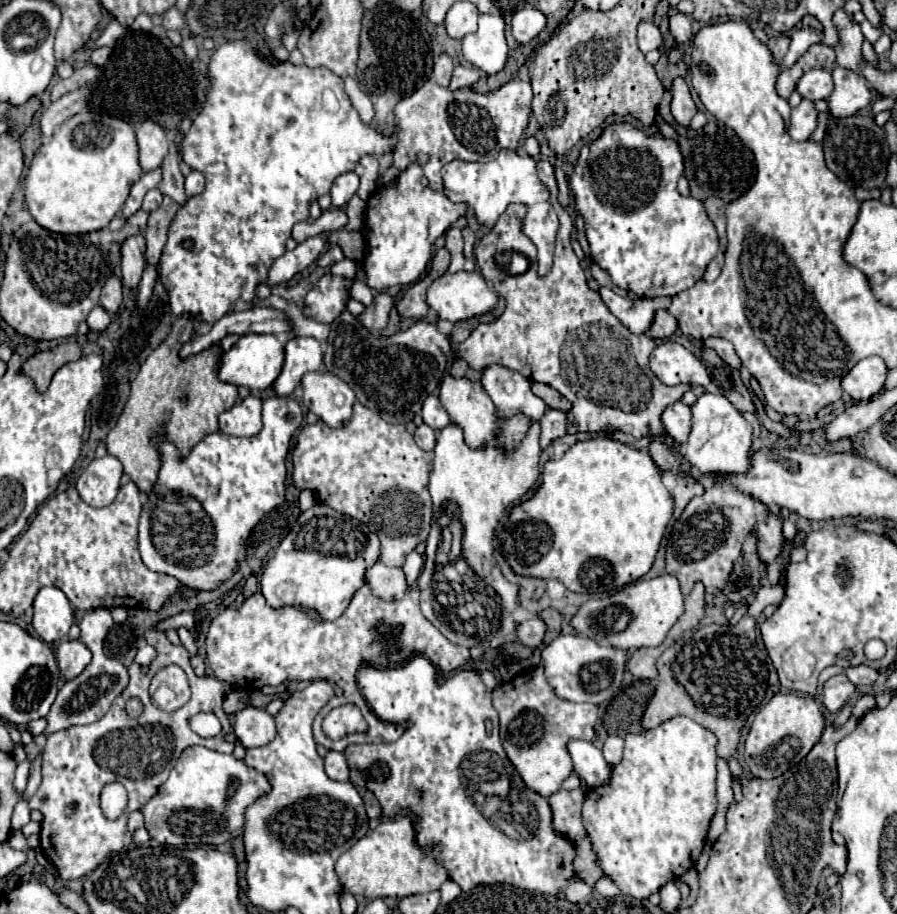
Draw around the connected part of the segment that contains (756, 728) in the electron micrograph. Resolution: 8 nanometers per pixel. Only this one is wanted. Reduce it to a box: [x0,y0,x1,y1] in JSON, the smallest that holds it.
[745,695,825,779]

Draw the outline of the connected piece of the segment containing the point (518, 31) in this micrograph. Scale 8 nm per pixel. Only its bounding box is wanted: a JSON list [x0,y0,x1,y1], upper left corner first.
[511,5,547,43]

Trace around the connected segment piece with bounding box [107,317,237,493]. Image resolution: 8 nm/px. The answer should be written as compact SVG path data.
M179 317L167 339L141 365L135 381L131 383L131 397L117 425L107 435L109 453L123 463L123 471L131 477L139 491L145 493L151 491L159 471L159 453L151 447L151 437L165 433L179 447L181 455L187 455L205 435L219 429L219 413L233 407L237 399L237 385L223 383L217 375L223 357L223 349L217 343L187 359L179 357L181 347L193 337L195 325L191 319Z

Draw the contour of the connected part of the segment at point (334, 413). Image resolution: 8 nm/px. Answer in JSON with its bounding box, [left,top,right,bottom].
[303,371,355,427]

